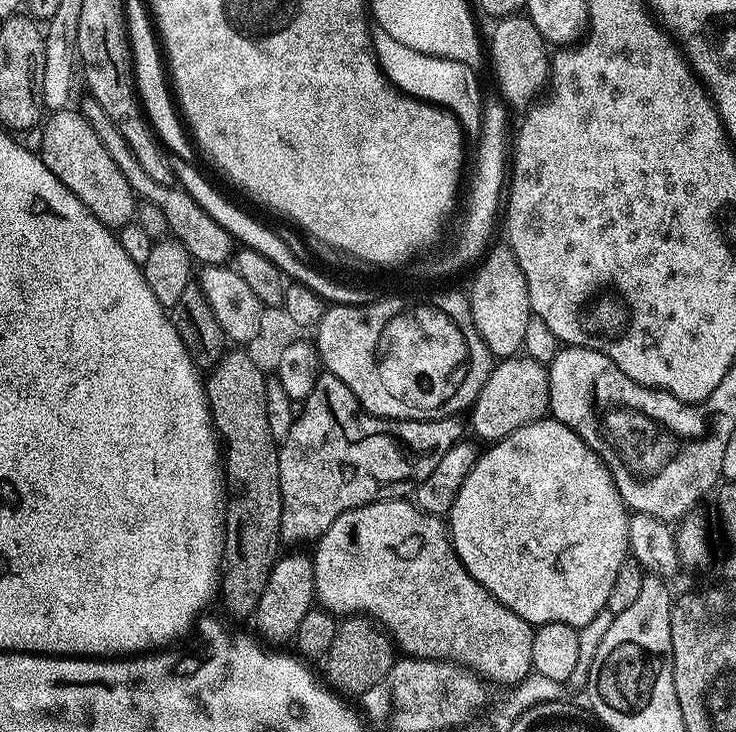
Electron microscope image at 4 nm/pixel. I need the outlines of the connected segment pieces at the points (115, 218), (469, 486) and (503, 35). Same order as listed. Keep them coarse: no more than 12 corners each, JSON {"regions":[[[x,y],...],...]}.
{"regions":[[[53,111],[40,161],[113,230],[138,197],[80,111]],[[574,430],[479,453],[448,535],[528,624],[579,630],[629,509]],[[524,14],[497,20],[490,64],[513,109],[549,83],[549,45]]]}

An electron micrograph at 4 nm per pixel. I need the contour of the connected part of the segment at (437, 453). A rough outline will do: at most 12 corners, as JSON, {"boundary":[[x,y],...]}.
{"boundary":[[327,370],[278,444],[280,539],[415,493],[456,416],[370,414]]}

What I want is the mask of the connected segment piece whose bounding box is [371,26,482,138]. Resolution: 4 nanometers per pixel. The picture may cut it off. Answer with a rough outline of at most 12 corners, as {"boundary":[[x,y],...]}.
{"boundary":[[379,26],[372,53],[406,95],[480,130],[482,89],[462,62],[402,46]]}

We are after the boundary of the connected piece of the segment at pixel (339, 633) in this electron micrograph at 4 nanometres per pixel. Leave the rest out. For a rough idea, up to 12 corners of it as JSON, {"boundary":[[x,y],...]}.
{"boundary":[[341,619],[322,661],[329,689],[360,698],[386,677],[393,641]]}

